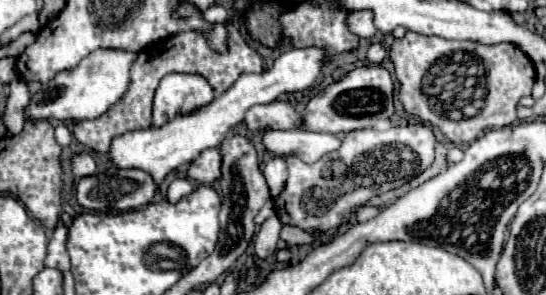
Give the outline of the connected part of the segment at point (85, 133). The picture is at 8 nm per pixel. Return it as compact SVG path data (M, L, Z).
M229 24L229 52L225 56L215 54L205 36L199 32L179 32L163 42L157 42L145 50L141 50L137 62L131 68L131 86L127 94L123 96L121 102L117 102L113 108L109 108L103 116L95 120L79 120L75 122L73 136L85 144L89 150L107 154L111 150L111 140L115 136L123 136L123 132L133 132L133 130L143 130L149 128L152 120L152 106L155 90L159 86L159 80L171 72L181 72L181 74L199 74L203 76L211 88L221 94L231 84L247 72L263 72L261 68L261 56L245 42L245 38Z

